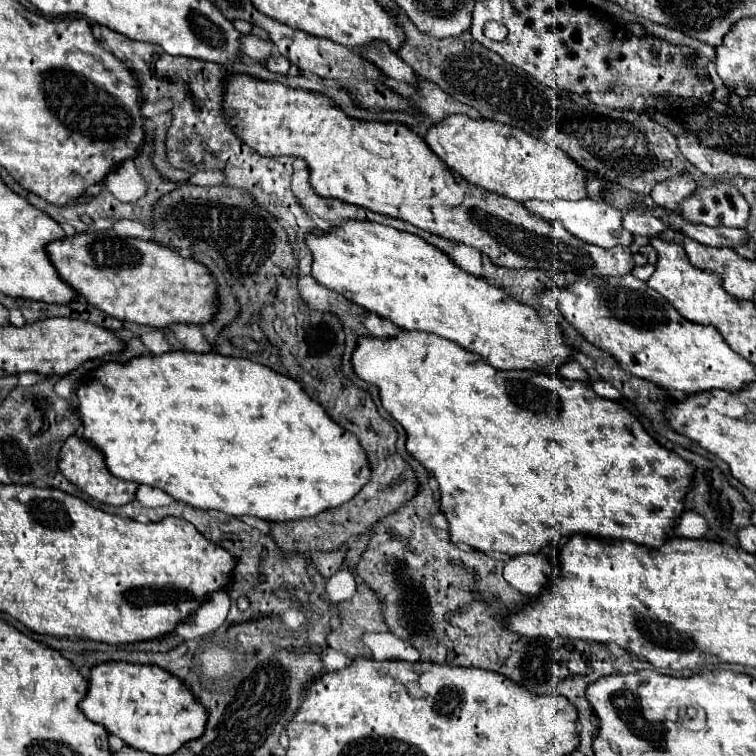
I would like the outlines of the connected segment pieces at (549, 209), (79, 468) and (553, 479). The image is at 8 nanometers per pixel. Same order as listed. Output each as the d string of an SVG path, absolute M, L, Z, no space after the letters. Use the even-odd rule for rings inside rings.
M583 199L583 201L549 201L549 203L543 203L543 201L525 201L523 203L531 213L543 217L545 221L559 221L565 225L565 229L579 237L581 241L587 241L587 243L593 243L593 245L599 245L599 247L605 247L605 249L611 249L615 245L631 245L633 237L631 233L627 233L627 229L621 227L621 217L623 213L611 205L601 205L593 199Z
M71 435L59 451L59 471L67 477L67 481L77 485L83 493L87 493L89 497L99 499L101 503L107 503L107 505L125 505L125 503L129 503L131 499L135 499L135 491L139 487L137 483L115 479L107 471L101 453L93 445L87 445L81 437L75 437L75 435ZM131 489L133 489L133 495L131 495Z
M401 329L393 337L359 337L355 353L351 355L351 367L355 375L379 389L383 409L405 429L407 433L407 453L417 459L439 483L439 509L449 521L449 533L453 543L465 543L477 551L499 551L507 555L523 555L537 553L541 547L549 543L557 543L561 537L569 537L573 533L595 535L605 539L621 539L621 541L637 541L639 545L659 547L667 537L673 535L673 521L683 513L683 499L689 491L693 469L687 461L683 461L673 451L655 443L655 439L643 429L643 425L619 403L599 397L587 383L561 379L557 375L547 375L539 371L501 371L491 367L485 361L479 361L473 353L461 349L453 341L447 341L439 335L431 335L425 331L407 331Z

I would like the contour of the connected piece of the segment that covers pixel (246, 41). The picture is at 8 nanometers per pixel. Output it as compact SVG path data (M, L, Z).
M241 35L239 43L241 43L241 51L255 61L265 61L273 53L273 43L263 41L255 35Z

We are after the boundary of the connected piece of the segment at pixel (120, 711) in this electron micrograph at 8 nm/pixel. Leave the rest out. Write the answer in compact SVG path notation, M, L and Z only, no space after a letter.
M109 661L91 667L87 681L87 695L79 701L79 709L133 749L151 755L171 755L205 731L207 711L177 677L161 667Z

